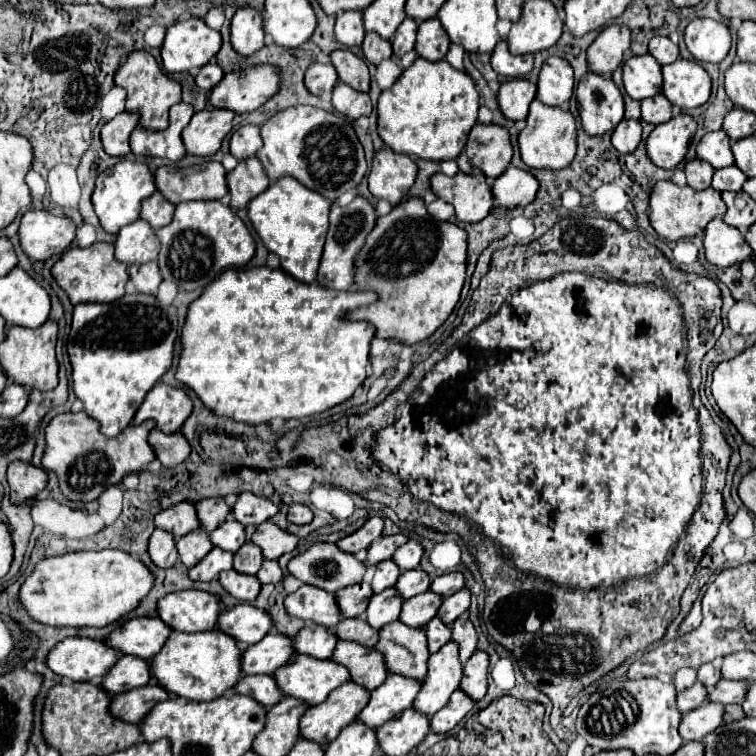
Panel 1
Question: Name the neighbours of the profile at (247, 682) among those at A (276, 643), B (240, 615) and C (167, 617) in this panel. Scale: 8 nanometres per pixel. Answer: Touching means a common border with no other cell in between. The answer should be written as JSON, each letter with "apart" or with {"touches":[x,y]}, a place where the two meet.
{"A":{"touches":[257,674]},"B":"apart","C":"apart"}

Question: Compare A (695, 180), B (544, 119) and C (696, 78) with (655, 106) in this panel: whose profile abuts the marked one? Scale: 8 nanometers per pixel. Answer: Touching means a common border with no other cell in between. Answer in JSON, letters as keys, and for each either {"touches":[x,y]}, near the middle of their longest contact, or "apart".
{"A":"apart","B":"apart","C":{"touches":[667,98]}}

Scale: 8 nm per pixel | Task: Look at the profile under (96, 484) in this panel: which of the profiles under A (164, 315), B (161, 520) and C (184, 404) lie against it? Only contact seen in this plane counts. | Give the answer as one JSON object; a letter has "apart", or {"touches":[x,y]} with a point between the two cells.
{"A":{"touches":[100,425]},"B":"apart","C":{"touches":[145,420]}}

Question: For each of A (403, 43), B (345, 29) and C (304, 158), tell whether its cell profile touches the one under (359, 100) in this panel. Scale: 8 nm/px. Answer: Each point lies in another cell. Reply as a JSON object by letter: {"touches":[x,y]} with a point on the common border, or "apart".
{"A":"apart","B":"apart","C":{"touches":[344,116]}}

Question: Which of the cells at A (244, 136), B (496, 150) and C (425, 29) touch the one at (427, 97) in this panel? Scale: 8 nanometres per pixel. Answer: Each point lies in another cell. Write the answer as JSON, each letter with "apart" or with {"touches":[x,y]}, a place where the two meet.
{"A":"apart","B":{"touches":[466,141]},"C":{"touches":[430,59]}}

